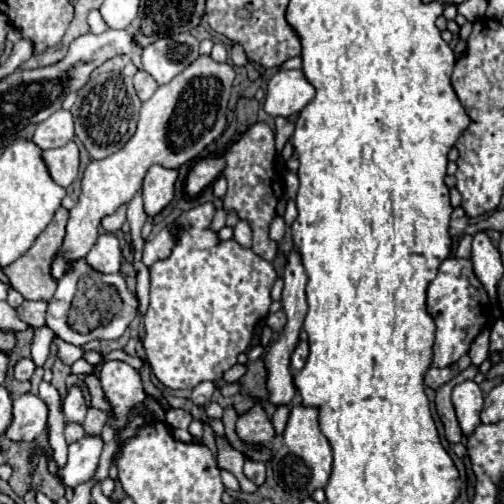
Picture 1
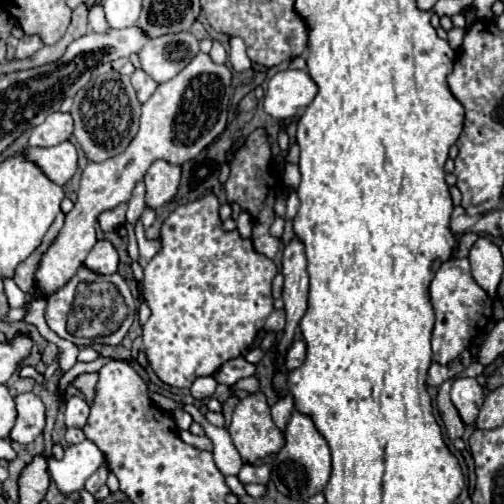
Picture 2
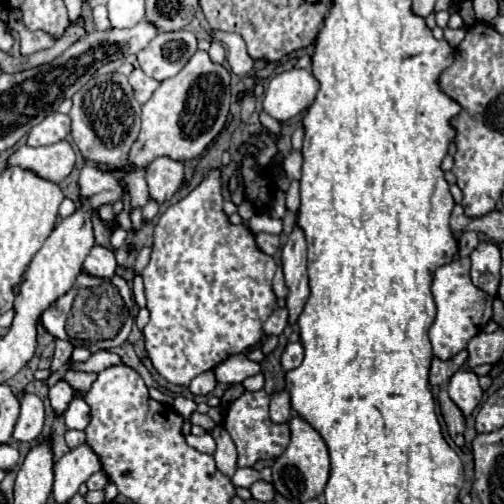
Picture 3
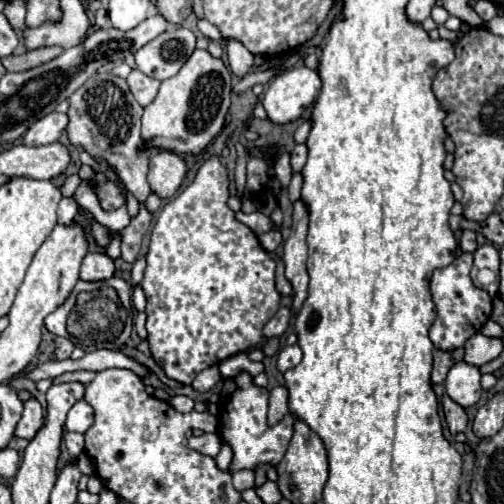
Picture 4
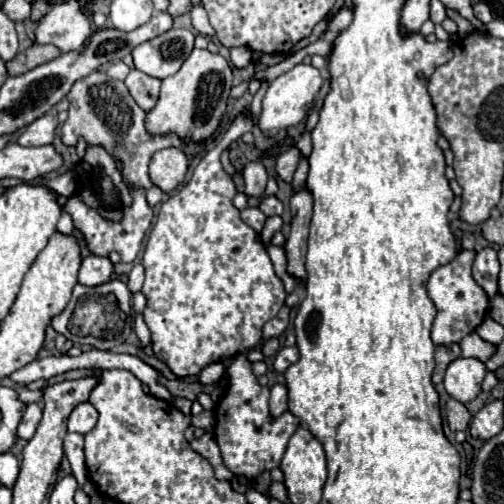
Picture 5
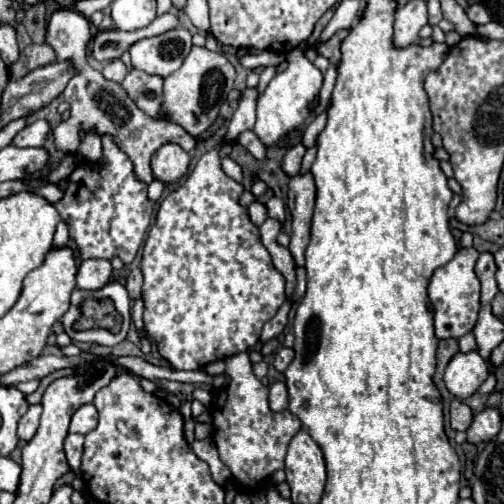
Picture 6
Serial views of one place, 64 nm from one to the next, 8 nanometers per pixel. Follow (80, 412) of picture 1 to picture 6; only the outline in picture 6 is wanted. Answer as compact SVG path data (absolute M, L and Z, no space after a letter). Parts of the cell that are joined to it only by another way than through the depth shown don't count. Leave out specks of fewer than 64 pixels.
M86 404L74 412L72 422L70 422L70 432L88 434L90 430L96 428L96 424L98 424L98 412L96 412L94 404Z

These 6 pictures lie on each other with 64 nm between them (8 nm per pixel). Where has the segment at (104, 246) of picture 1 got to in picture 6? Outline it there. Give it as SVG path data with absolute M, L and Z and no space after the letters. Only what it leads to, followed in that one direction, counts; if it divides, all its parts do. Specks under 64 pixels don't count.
M84 260L78 268L78 290L100 290L110 282L112 266L108 260Z

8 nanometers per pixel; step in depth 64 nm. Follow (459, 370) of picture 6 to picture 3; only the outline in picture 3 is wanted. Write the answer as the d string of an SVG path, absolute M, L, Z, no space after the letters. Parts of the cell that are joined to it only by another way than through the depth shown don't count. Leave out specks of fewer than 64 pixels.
M468 368L454 372L448 382L448 394L454 400L454 404L464 412L464 416L470 416L472 410L482 400L482 388L478 384L478 376Z

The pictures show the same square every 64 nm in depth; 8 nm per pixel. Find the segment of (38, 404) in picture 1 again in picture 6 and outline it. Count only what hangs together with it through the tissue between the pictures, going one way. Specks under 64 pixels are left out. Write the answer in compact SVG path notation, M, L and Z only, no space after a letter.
M30 406L30 410L22 416L20 424L18 424L18 436L20 440L32 440L32 436L38 430L38 422L40 422L40 414L42 414L42 406Z

